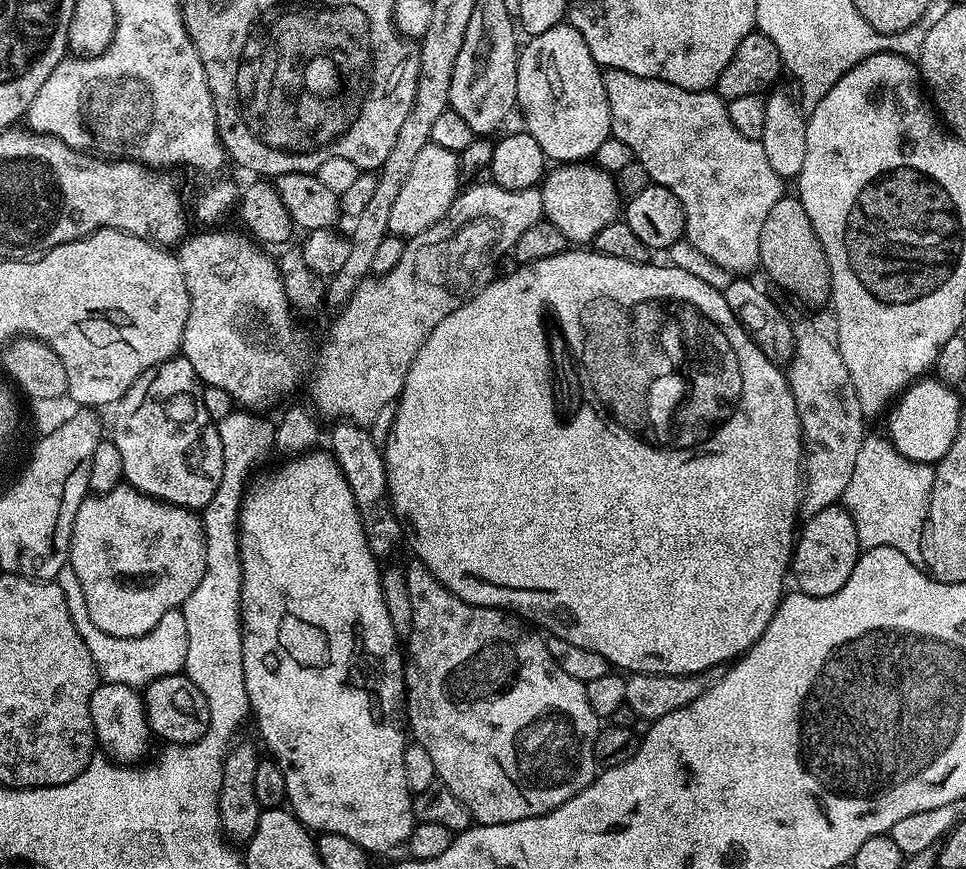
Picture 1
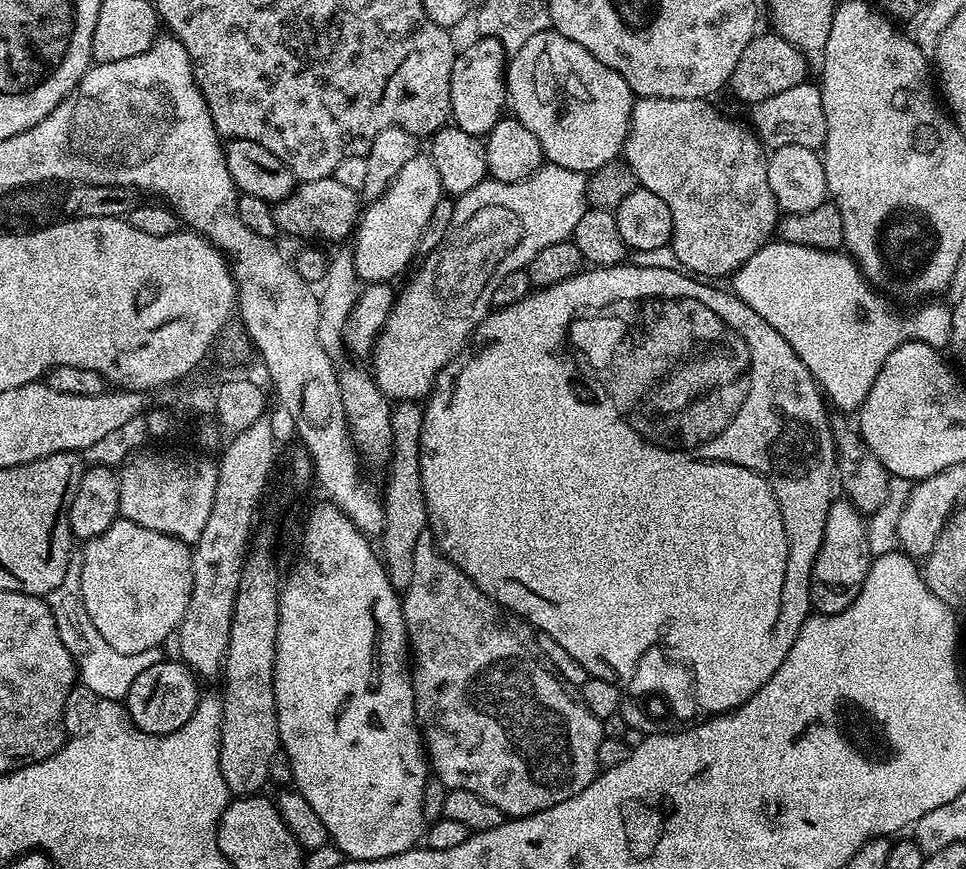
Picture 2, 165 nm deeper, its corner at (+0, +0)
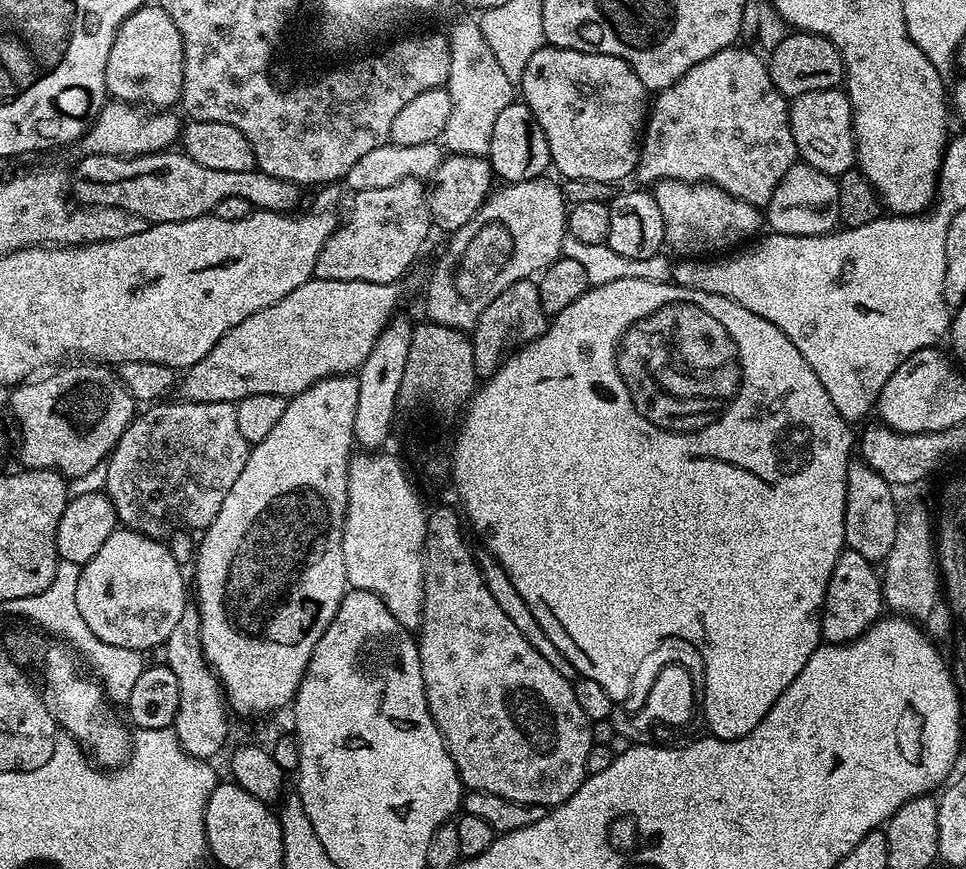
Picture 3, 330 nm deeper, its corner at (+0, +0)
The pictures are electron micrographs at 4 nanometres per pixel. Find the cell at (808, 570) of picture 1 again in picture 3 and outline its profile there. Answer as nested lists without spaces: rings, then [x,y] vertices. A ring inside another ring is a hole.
[[[854,551],[841,552],[826,586],[824,607],[820,613],[821,637],[830,644],[849,644],[881,619],[884,607],[882,576],[874,564]]]

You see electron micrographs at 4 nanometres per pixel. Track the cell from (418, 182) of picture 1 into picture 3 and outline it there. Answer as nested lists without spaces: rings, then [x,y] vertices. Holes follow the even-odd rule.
[[[407,179],[378,190],[362,190],[355,193],[354,199],[348,221],[337,227],[326,246],[322,246],[322,254],[318,254],[315,279],[395,284],[415,262],[428,231],[434,228],[425,185]]]

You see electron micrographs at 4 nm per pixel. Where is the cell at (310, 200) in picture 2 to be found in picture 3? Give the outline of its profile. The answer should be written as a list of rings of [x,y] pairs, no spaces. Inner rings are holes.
[[[180,150],[151,152],[145,156],[89,156],[79,157],[76,173],[70,176],[70,192],[81,205],[96,208],[121,208],[130,210],[130,214],[138,214],[149,225],[169,224],[170,222],[186,222],[190,218],[207,216],[215,213],[218,202],[225,198],[246,198],[253,209],[262,212],[291,213],[300,200],[301,185],[291,184],[288,180],[274,178],[270,174],[256,168],[250,170],[210,170],[210,166],[202,166],[202,162],[194,162],[194,158],[184,155]]]

